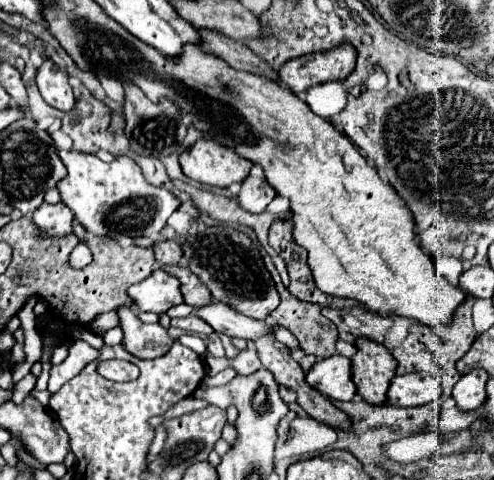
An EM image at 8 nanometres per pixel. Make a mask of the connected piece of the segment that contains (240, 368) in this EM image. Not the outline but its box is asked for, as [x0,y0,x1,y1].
[205,348,261,374]

